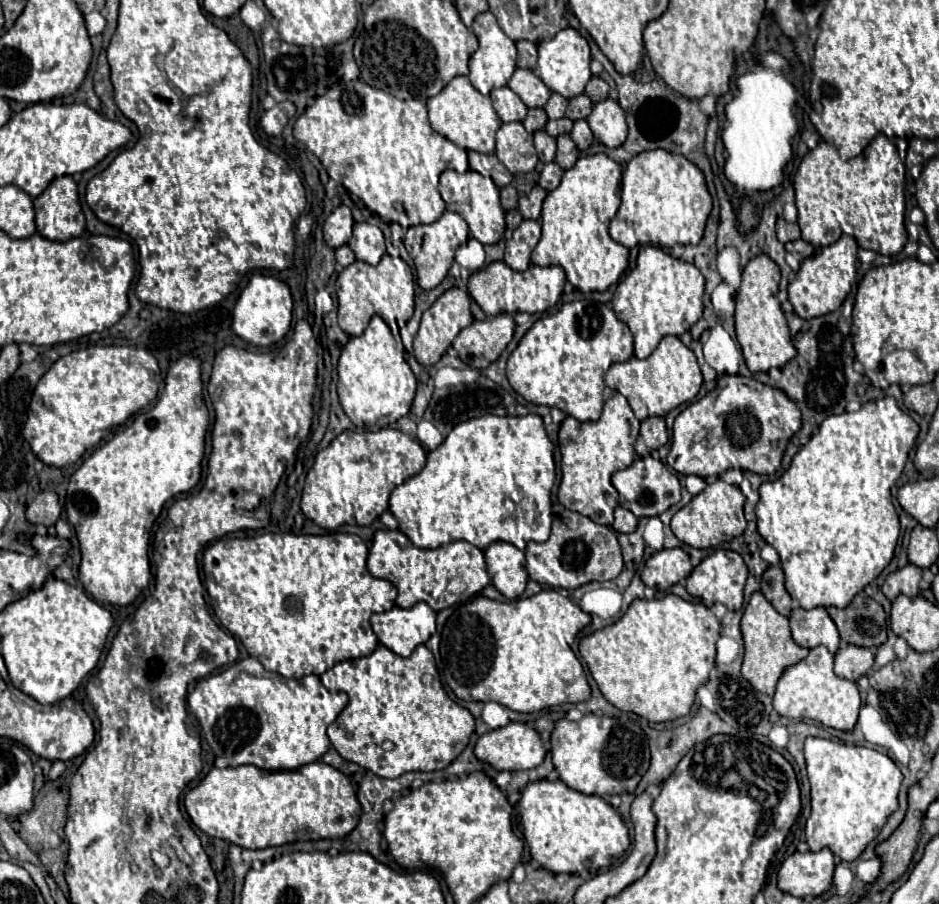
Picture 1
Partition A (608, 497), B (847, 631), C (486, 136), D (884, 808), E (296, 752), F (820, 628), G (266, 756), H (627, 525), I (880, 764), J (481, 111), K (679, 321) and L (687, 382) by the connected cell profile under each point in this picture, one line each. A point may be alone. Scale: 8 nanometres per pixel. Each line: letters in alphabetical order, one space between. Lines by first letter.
A
B
C J
D I
E G
F
H
K
L

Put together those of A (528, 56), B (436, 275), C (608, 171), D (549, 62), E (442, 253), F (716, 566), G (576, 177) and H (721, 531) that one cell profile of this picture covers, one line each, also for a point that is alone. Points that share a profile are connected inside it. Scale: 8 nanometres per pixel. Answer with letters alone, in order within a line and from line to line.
A
B E
C G
D
F
H

